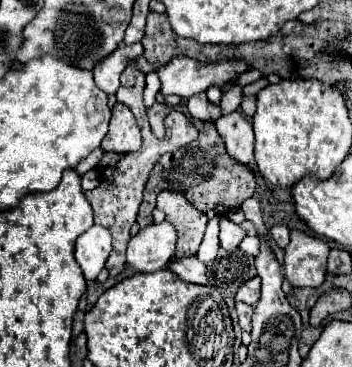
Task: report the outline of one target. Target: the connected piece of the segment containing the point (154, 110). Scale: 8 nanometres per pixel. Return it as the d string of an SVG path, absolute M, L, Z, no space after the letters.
M154 103L148 109L148 121L150 121L150 127L152 127L154 135L164 135L164 119L170 113L170 109L174 109L174 107L168 107L166 103L162 103L162 105Z

